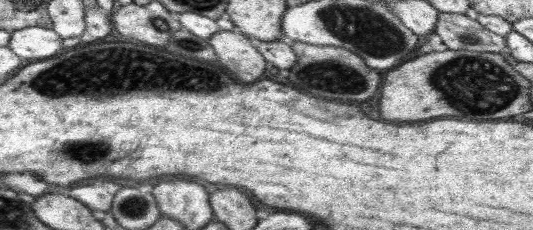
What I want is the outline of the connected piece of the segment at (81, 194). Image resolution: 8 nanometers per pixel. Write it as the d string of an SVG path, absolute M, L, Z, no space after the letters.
M112 181L108 183L102 183L98 187L94 185L84 185L84 187L56 187L56 185L50 185L48 187L48 193L60 193L78 201L81 201L86 207L93 211L109 211L113 202L113 197L117 194L117 191L122 188L120 184L116 184Z

